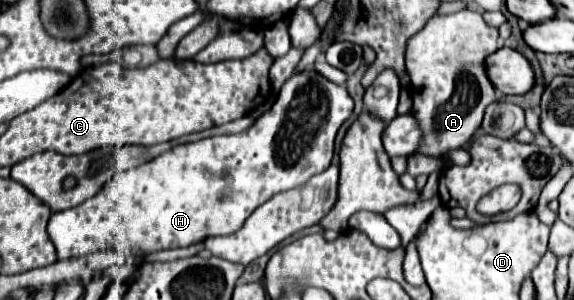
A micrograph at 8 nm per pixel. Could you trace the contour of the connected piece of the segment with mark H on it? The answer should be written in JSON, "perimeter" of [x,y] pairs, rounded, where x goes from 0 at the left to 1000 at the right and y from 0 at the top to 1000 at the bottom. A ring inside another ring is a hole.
{"perimeter":[[[542,227],[510,247],[493,280],[472,367],[448,393],[430,433],[305,487],[263,540],[200,580],[172,647],[145,680],[92,713],[82,767],[99,827],[99,867],[152,853],[172,833],[204,833],[214,860],[253,860],[270,833],[326,827],[364,787],[406,780],[462,667],[483,640],[524,620],[542,587],[570,567],[580,527],[584,447],[611,373],[615,333],[601,287],[573,273]]]}

